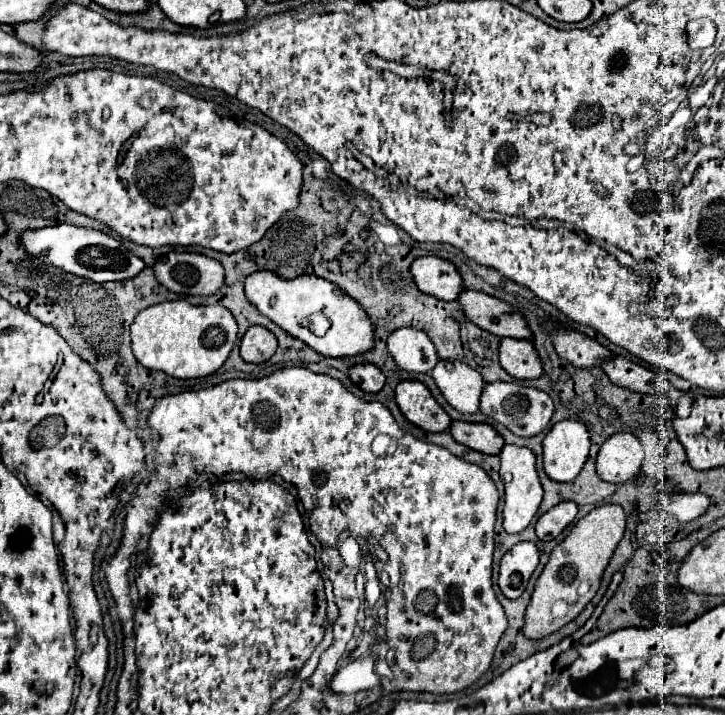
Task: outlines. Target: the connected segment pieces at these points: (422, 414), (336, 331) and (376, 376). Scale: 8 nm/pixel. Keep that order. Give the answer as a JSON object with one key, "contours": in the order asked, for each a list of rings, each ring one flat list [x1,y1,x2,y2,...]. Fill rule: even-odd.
{"contours":[[[404,380,396,386,396,404,418,428,426,432,444,432,450,426,448,414,440,408,440,404,432,398,430,390,416,380]],[[258,270,246,278,244,292,248,302,254,308,258,308,262,316,270,318,290,336,302,340,322,356,332,356,332,358,354,356,358,352,366,352,372,346,374,332,370,320,366,318,366,312,348,294,344,294,338,286,326,282,324,278,312,274,304,274,296,278,282,278,282,276,278,278,276,272],[318,312,322,312,330,320,330,328,326,330,324,336,314,336,314,332,308,326,304,326,304,320]],[[356,364,352,368,348,368,348,378,354,384,360,384,360,388,364,392,378,392,384,386,384,374,378,366,374,364]]]}

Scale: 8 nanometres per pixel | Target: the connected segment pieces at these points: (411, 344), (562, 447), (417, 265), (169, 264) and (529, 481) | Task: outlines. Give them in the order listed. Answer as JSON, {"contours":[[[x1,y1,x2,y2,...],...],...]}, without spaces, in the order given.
{"contours":[[[416,328,394,330,388,336,386,348,388,348,388,354,394,358,396,366,410,374,430,372,438,362,434,344,422,330,416,330]],[[562,420,550,428,542,448,544,472,556,482,570,482,588,458,590,436,582,422]],[[424,256,412,262,410,276,422,294,440,300,454,300,462,290,462,280,452,262,436,256]],[[168,252,152,266,156,280,176,294,214,294,224,284,218,260,196,252]],[[506,444,500,452,500,476,504,480,504,530,508,534,522,532,538,512,542,502,542,486,536,474,536,456,524,446]]]}

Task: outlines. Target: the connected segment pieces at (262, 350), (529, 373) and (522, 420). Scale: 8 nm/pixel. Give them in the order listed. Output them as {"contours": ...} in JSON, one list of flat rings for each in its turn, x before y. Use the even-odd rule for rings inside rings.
{"contours":[[[250,326,240,342,240,356,246,362,260,364,266,362,276,352,276,348,278,348,276,336,270,330,262,326]],[[502,338,500,340,500,364,502,368,518,380,532,380,542,374,540,358,530,340,516,340,516,338]],[[492,382,486,384,480,396,480,412,496,422,500,422,502,426,506,426,508,430,512,430,512,434,516,436,536,436,538,432,542,432,552,414,554,414,554,404,552,398,536,388,524,388,518,384,508,384,508,382]]]}

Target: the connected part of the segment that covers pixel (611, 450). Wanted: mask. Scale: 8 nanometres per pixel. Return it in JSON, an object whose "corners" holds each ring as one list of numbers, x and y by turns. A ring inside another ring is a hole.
{"corners":[[612,434,596,456,596,474,604,482,622,484,630,480,642,464,644,450,634,434]]}

